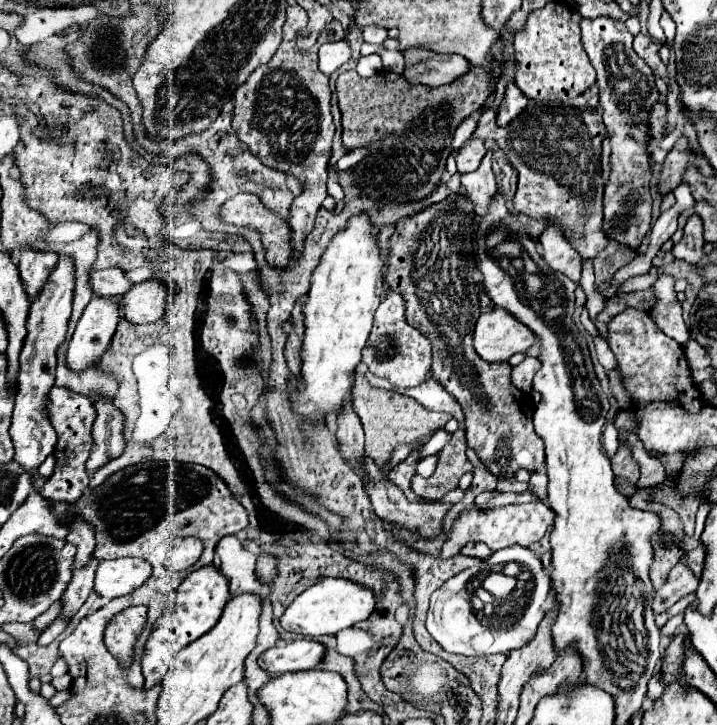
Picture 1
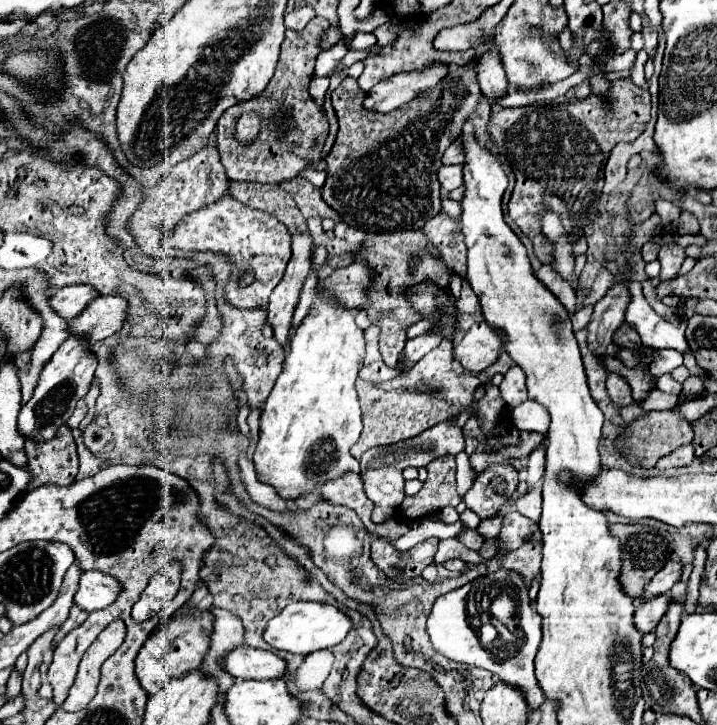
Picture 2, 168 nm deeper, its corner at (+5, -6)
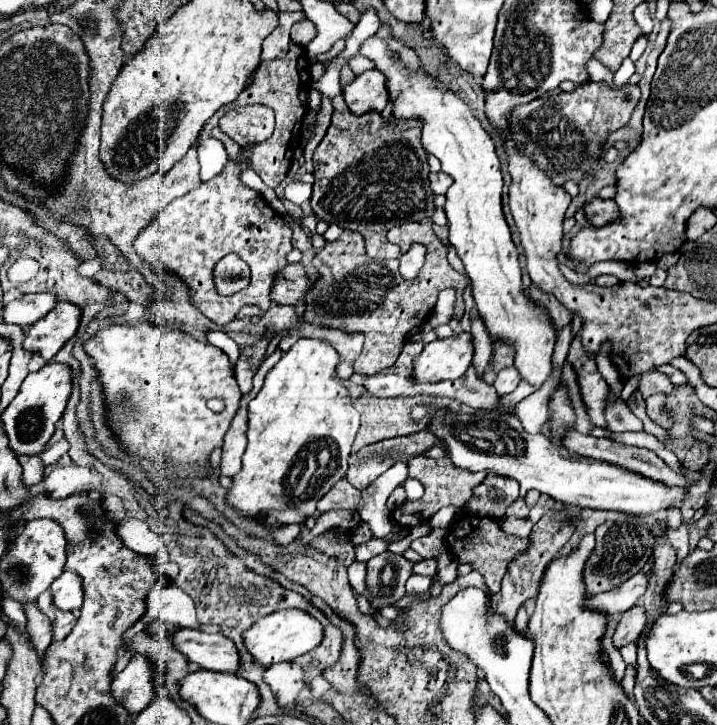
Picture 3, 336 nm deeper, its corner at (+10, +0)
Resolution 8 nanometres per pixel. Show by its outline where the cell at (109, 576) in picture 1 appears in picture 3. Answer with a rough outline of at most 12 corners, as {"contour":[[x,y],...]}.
{"contour":[[64,571],[52,583],[52,603],[58,609],[82,607],[82,577]]}

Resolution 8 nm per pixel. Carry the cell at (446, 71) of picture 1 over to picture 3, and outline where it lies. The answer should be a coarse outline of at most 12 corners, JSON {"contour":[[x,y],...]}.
{"contour":[[362,73],[344,91],[354,115],[380,113],[388,101],[386,77]]}

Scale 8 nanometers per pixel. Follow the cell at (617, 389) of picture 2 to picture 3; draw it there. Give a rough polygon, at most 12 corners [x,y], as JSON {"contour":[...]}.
{"contour":[[622,397],[604,409],[610,431],[642,431],[642,421]]}

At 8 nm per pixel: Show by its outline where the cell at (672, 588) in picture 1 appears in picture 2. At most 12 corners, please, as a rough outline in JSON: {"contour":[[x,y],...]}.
{"contour":[[665,595],[635,609],[635,627],[643,635],[657,627],[667,611]]}

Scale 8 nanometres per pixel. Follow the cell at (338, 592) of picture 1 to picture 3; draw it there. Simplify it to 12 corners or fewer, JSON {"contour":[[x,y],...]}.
{"contour":[[304,609],[258,619],[244,643],[262,665],[292,661],[324,641]]}

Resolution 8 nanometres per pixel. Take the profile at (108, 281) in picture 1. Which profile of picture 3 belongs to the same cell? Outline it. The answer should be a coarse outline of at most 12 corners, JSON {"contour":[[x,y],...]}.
{"contour":[[28,293],[10,301],[6,323],[34,325],[58,305],[54,293]]}

